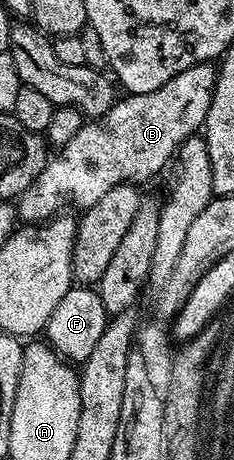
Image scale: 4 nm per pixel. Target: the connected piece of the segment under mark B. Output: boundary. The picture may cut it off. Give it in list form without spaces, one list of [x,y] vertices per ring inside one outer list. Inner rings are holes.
[[[215,62],[190,65],[190,69],[182,69],[178,77],[170,77],[170,81],[166,81],[162,89],[154,89],[154,93],[125,94],[117,98],[103,117],[85,122],[84,127],[78,129],[74,137],[70,137],[67,145],[59,148],[49,158],[42,173],[38,173],[35,181],[18,196],[19,218],[28,225],[49,222],[69,209],[76,209],[72,207],[83,209],[94,205],[94,201],[102,201],[102,196],[110,193],[110,189],[118,185],[143,184],[143,179],[158,174],[167,163],[169,166],[182,144],[203,128],[204,118],[210,109],[210,101],[214,97],[217,70]]]

